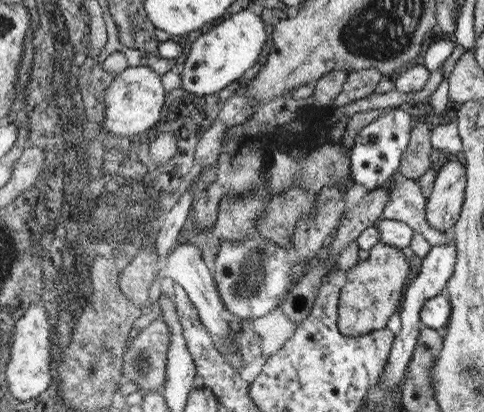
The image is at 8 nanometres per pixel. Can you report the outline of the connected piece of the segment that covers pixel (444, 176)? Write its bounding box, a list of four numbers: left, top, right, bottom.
[425,158,467,232]

